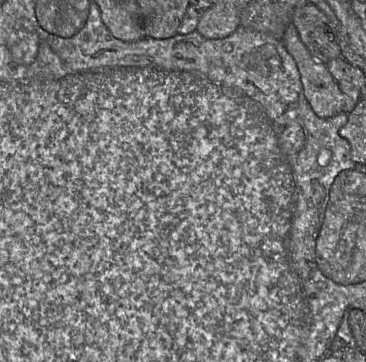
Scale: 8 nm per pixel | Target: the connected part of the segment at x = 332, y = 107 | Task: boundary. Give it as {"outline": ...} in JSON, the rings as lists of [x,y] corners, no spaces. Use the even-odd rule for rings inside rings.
{"outline":[[[292,23],[286,28],[282,42],[296,62],[304,95],[314,113],[320,118],[330,118],[344,112],[345,98],[338,82],[326,64],[310,54]]]}

